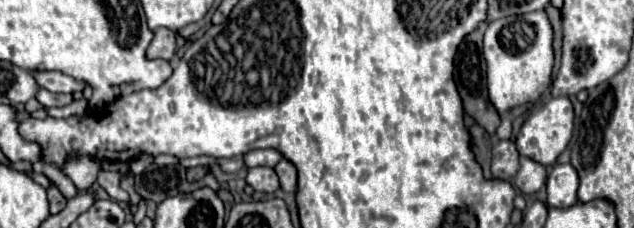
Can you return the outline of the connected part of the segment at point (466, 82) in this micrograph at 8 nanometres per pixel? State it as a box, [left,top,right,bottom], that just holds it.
[454,21,500,135]

